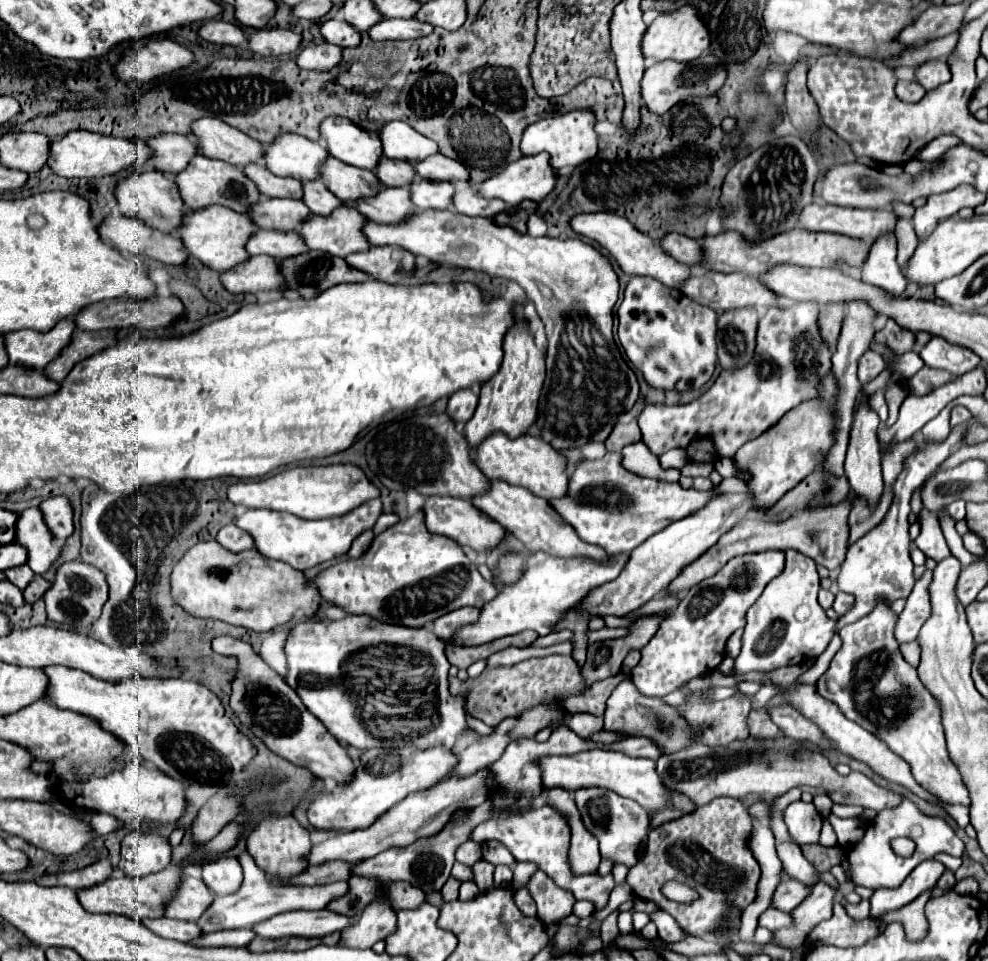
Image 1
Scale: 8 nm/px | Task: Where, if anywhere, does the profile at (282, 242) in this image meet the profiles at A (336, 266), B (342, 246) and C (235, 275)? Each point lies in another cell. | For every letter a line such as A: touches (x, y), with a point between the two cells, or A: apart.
A: touches (291, 255)
B: touches (302, 239)
C: touches (263, 254)

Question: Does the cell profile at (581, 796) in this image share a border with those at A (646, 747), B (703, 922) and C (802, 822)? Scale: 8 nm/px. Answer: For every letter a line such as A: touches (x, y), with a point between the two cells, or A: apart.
A: apart
B: touches (640, 848)
C: apart

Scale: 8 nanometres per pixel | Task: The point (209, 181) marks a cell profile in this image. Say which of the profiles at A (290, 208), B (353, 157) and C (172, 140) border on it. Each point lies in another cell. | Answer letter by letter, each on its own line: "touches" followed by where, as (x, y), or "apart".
A: touches (252, 203)
B: apart
C: touches (186, 166)

